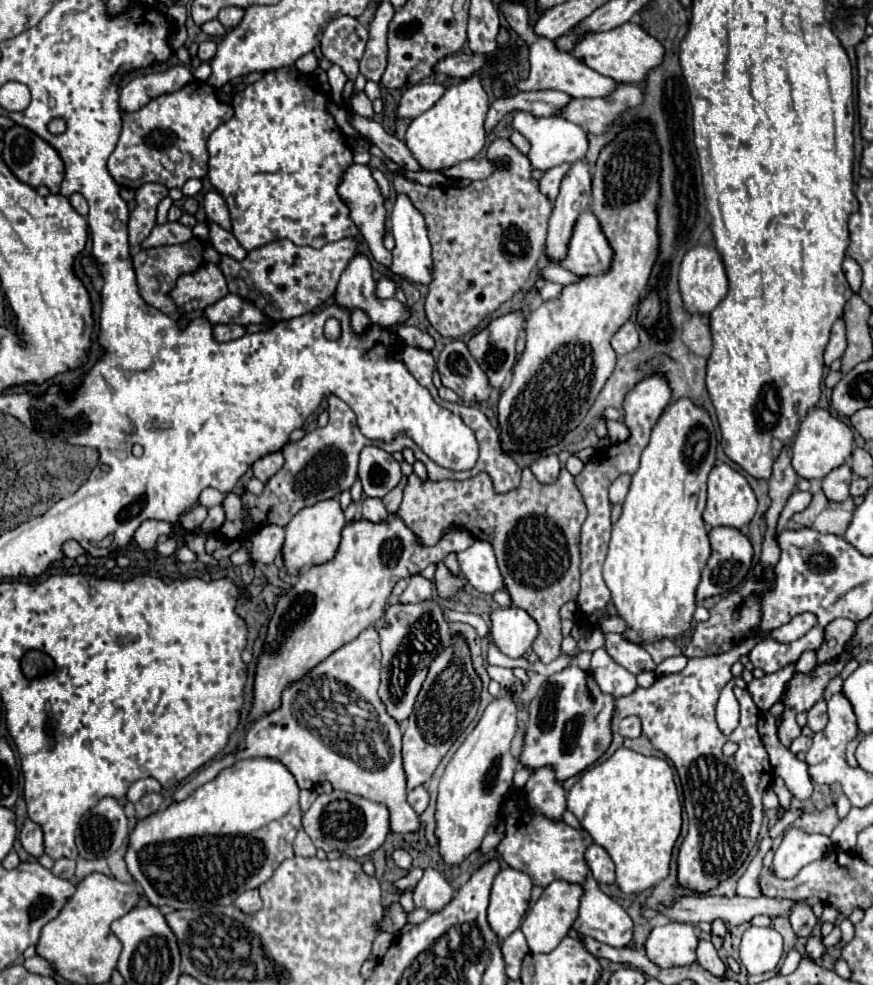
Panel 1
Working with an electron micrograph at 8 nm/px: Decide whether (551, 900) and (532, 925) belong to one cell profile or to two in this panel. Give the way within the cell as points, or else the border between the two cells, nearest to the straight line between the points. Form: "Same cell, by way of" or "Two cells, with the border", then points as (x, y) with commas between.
Same cell, by way of (538, 926)

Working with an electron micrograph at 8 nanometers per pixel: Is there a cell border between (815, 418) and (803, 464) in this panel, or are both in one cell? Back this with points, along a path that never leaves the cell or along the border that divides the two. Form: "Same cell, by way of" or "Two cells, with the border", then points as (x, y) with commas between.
Same cell, by way of (823, 437), (817, 453)

